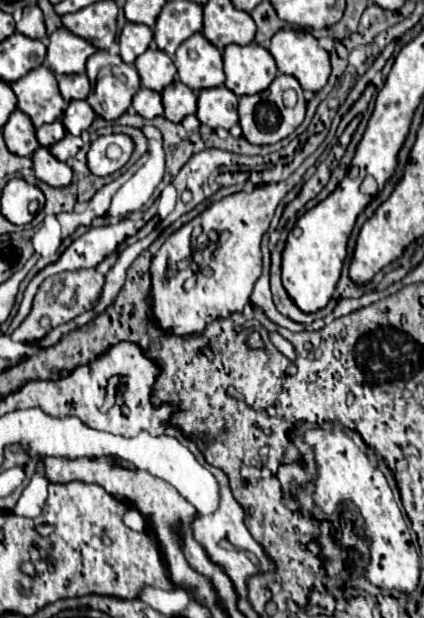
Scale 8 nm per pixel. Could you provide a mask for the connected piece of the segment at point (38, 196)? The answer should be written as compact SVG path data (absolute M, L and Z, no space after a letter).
M13 178L3 188L1 212L11 224L29 224L33 220L33 214L29 214L27 210L31 200L45 204L45 194L37 186L27 184L23 178Z

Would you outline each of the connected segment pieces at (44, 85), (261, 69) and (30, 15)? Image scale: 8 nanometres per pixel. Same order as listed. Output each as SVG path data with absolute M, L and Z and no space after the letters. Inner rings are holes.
M47 66L25 74L25 78L11 84L11 90L19 100L17 108L31 118L35 128L59 120L68 106L57 88L55 74Z
M229 44L223 52L223 62L225 62L225 86L229 90L233 90L237 96L245 96L245 94L259 94L263 90L269 88L269 84L273 82L273 78L277 76L277 64L275 58L271 56L271 52L259 44L247 44L247 46L239 46L239 44Z
M27 6L21 20L17 22L17 32L29 38L45 38L45 22L39 6Z

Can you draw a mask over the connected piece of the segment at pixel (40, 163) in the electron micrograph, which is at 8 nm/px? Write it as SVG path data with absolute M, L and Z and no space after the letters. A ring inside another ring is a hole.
M39 146L31 158L33 158L35 176L47 182L49 186L63 188L69 186L69 182L73 180L73 170L65 162L57 162L57 158L53 158L47 148Z

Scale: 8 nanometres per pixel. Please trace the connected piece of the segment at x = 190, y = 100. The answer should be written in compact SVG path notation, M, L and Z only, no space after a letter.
M179 80L169 84L161 92L161 96L163 96L163 106L165 106L165 118L171 122L181 122L185 116L195 114L195 110L197 110L195 92Z

